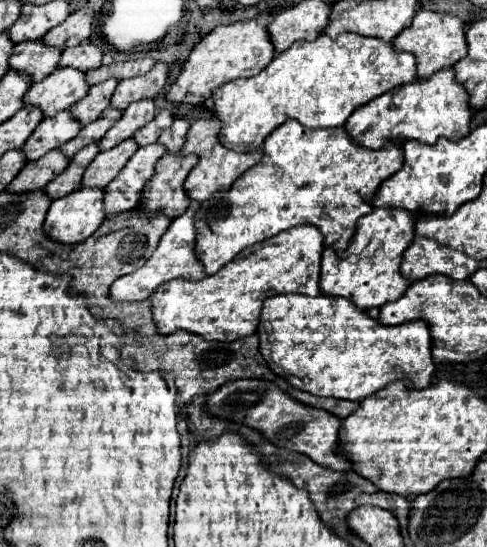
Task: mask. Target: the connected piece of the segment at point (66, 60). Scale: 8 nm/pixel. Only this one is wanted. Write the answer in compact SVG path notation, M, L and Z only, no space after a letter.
M84 41L76 47L68 47L62 51L62 57L60 57L60 67L76 67L76 69L82 69L82 71L88 71L88 69L96 69L98 65L102 65L102 57L104 57L104 51L102 47L90 43L90 41Z

